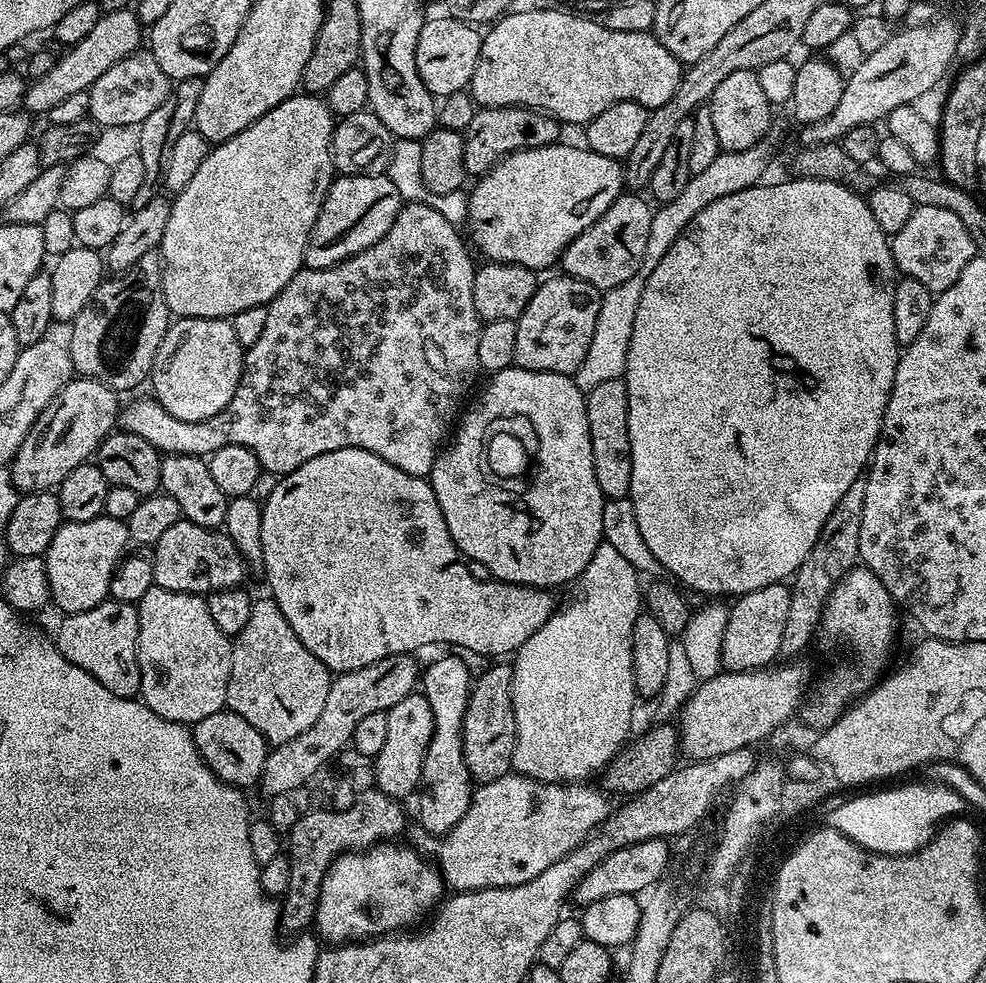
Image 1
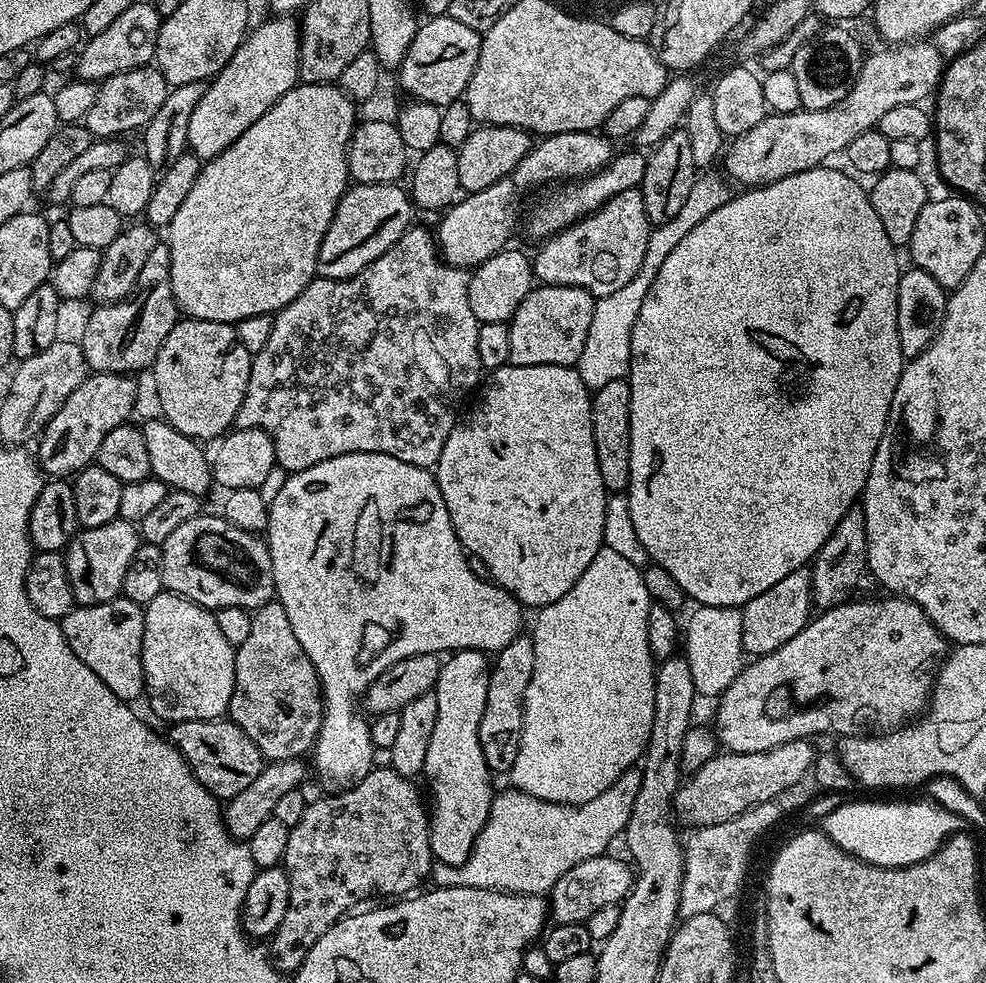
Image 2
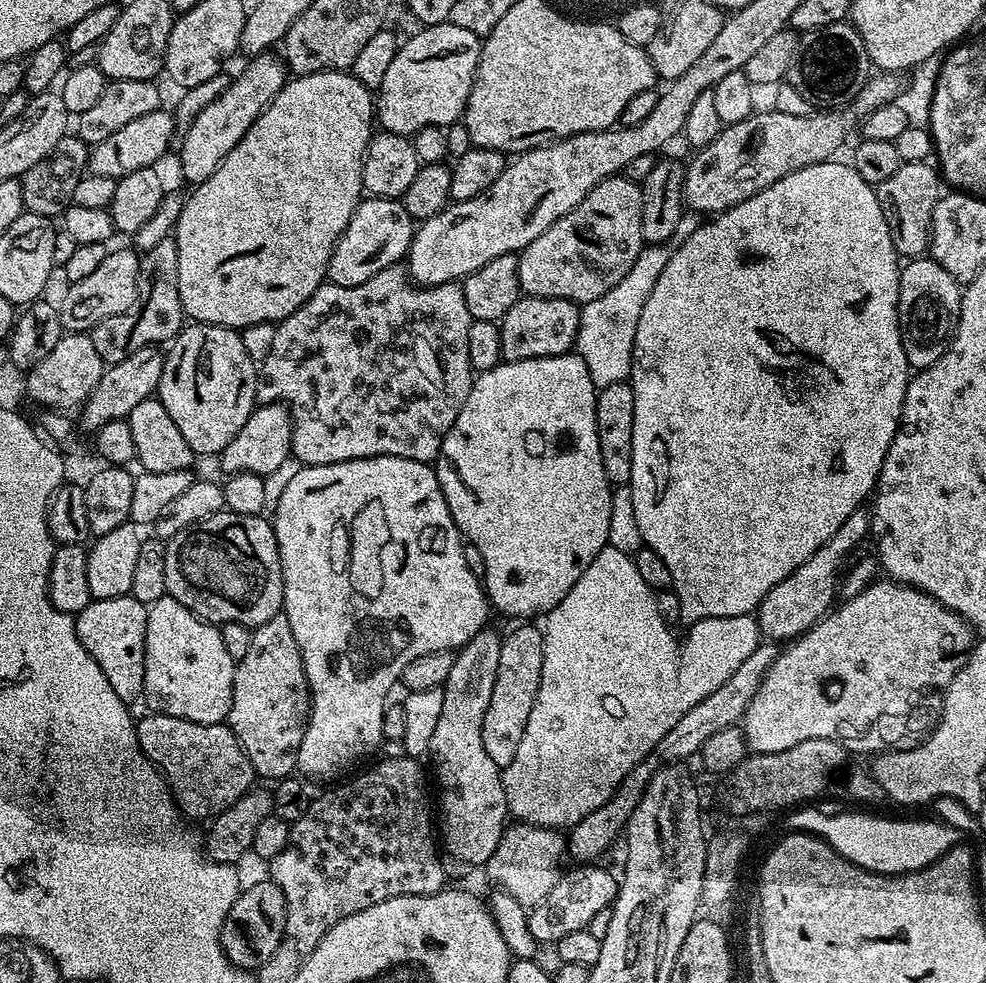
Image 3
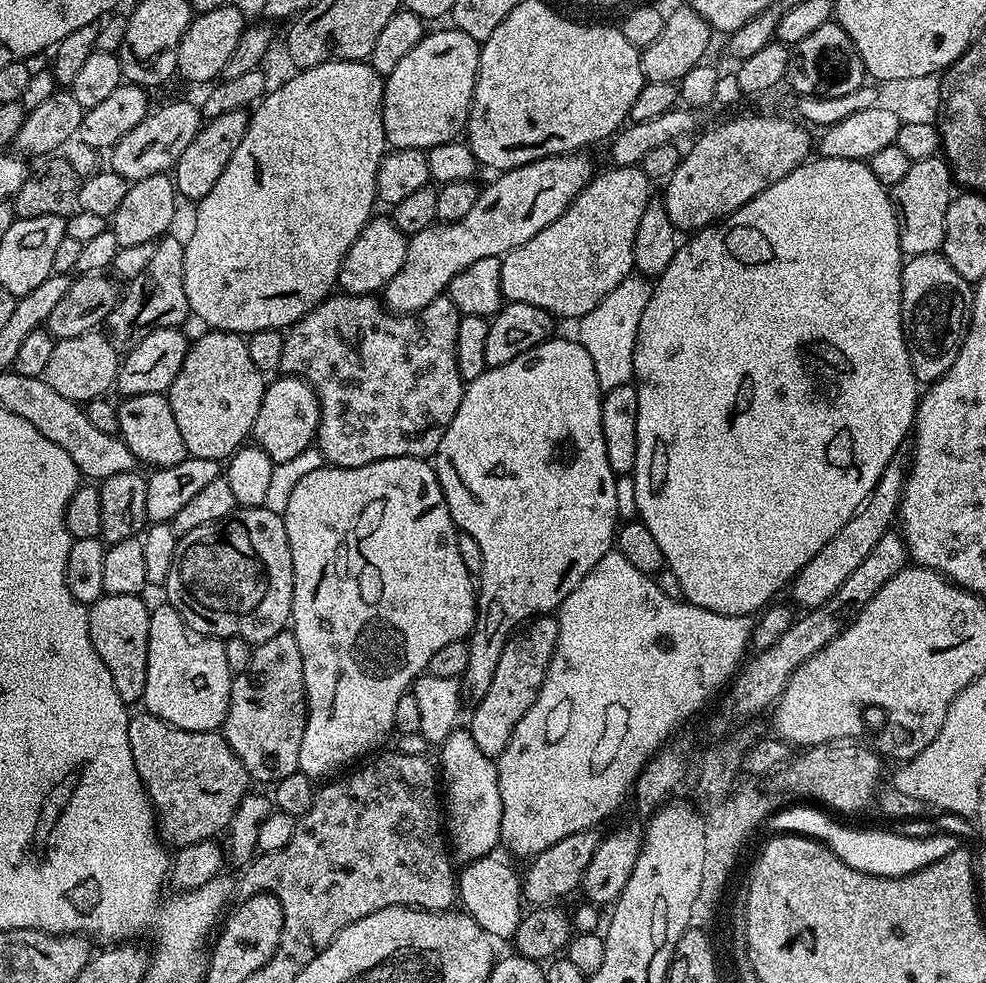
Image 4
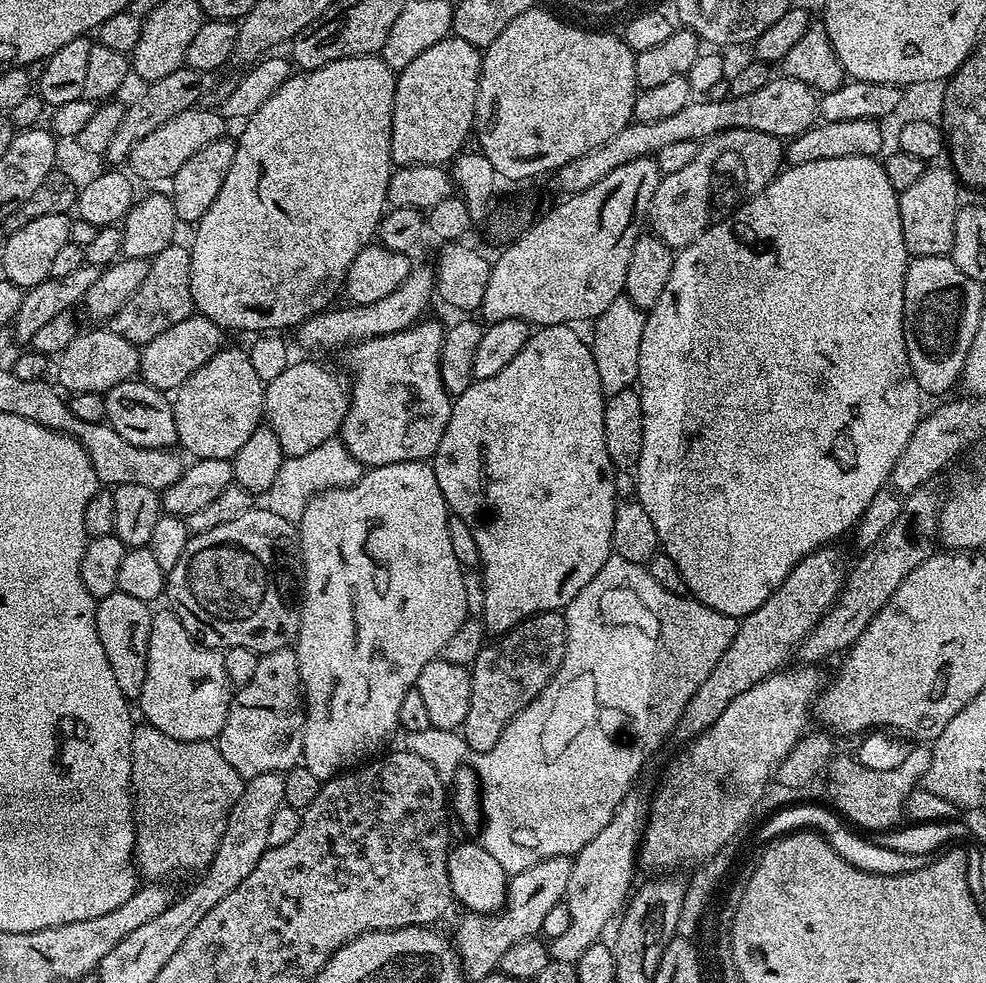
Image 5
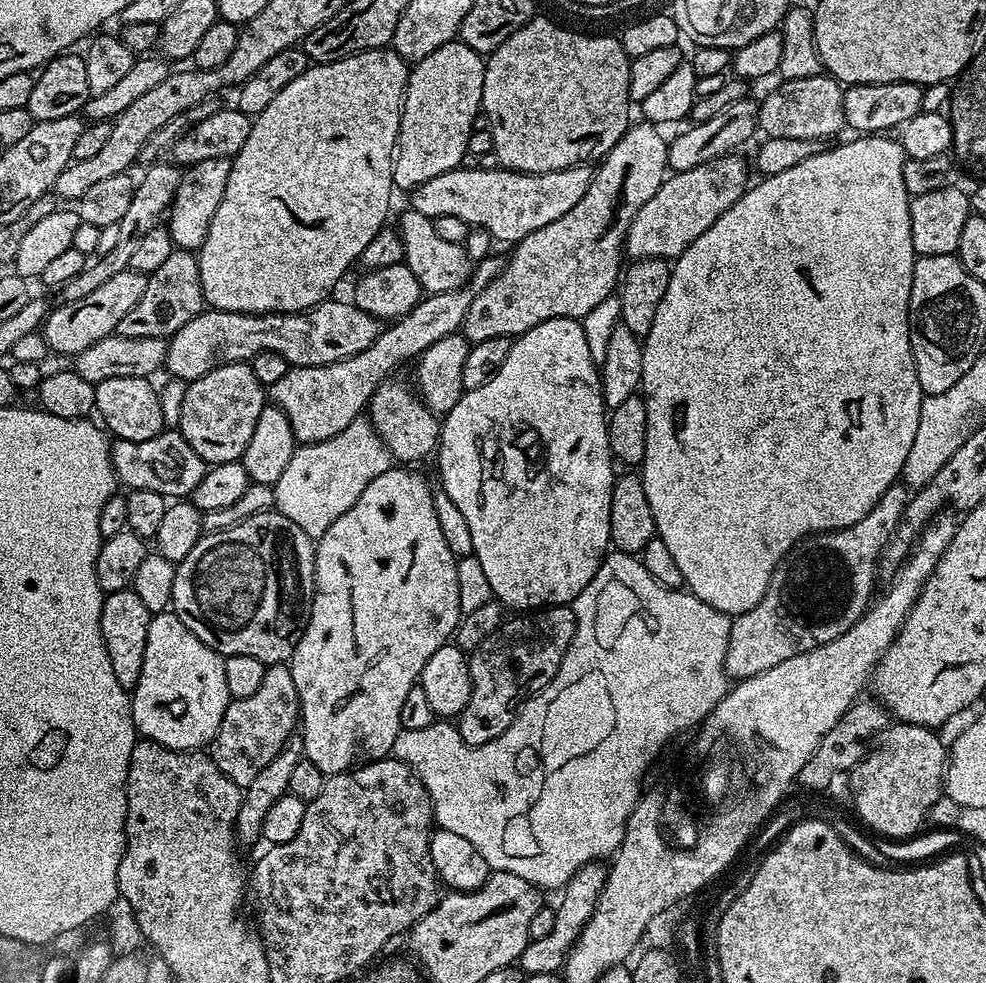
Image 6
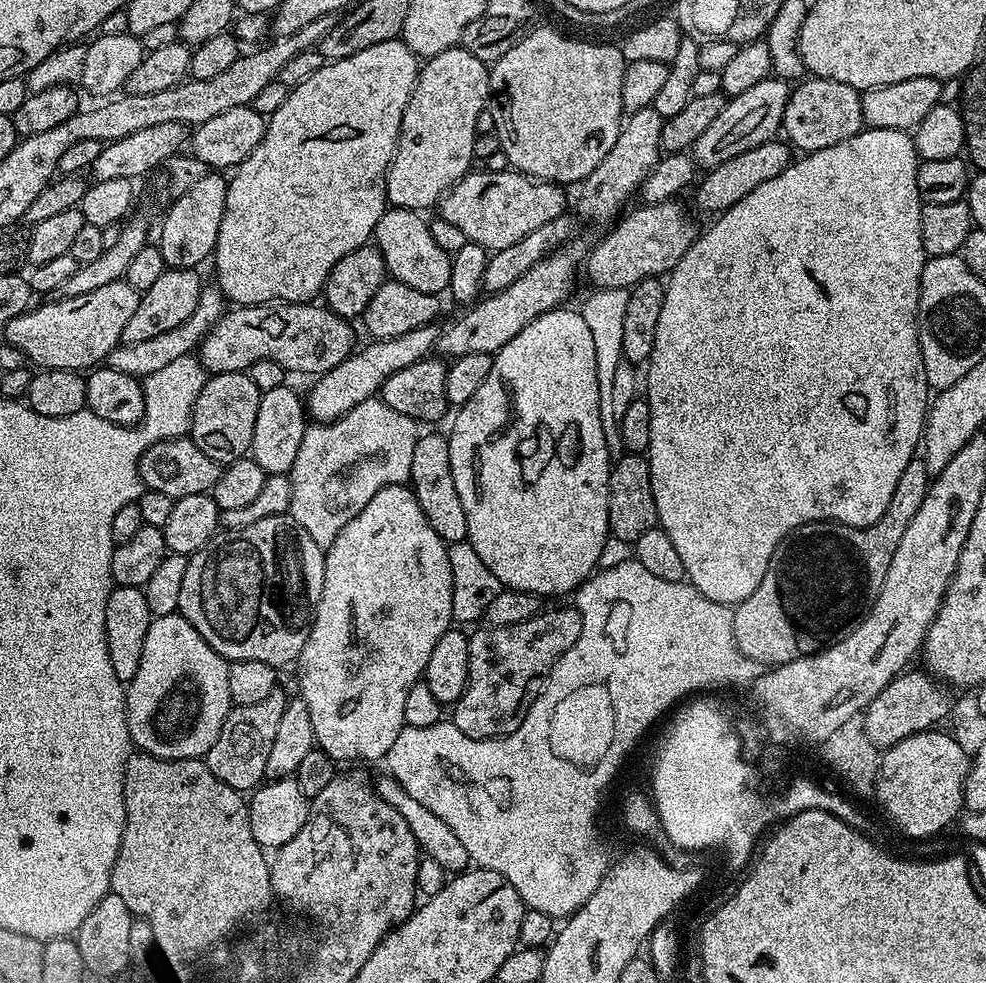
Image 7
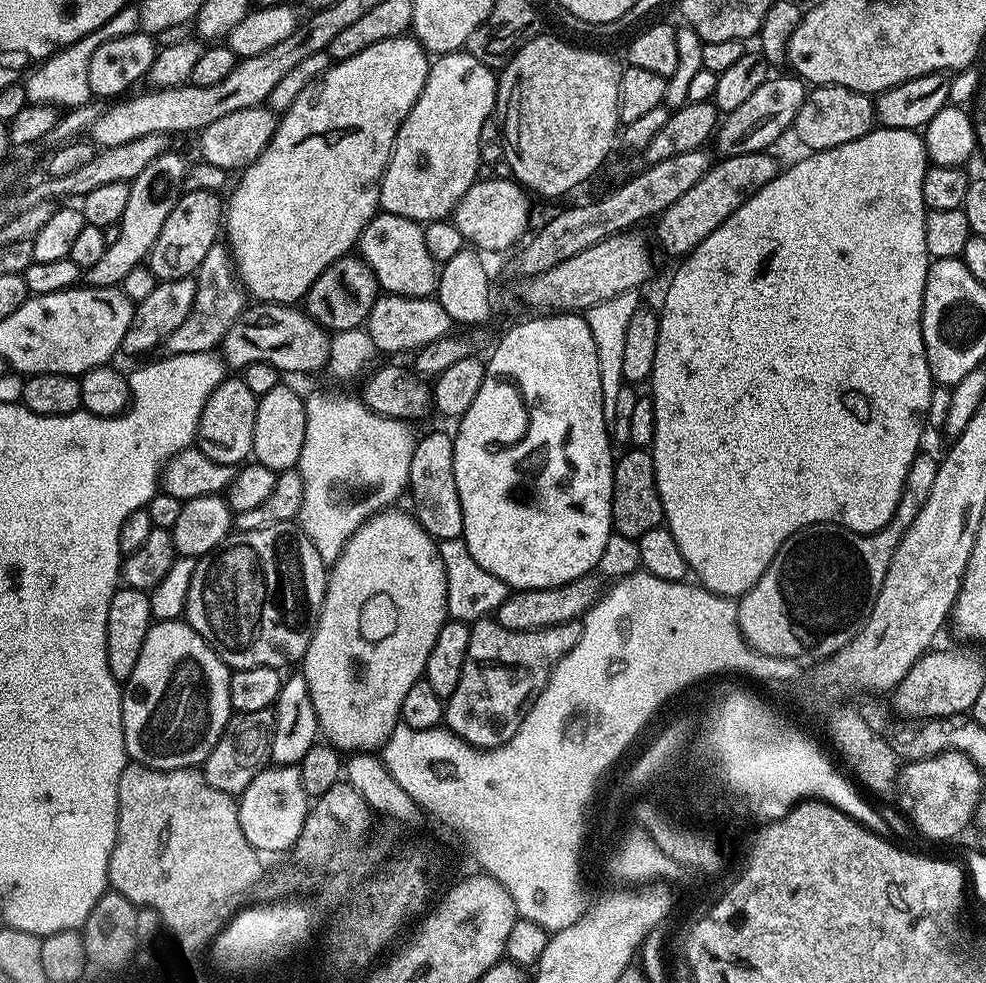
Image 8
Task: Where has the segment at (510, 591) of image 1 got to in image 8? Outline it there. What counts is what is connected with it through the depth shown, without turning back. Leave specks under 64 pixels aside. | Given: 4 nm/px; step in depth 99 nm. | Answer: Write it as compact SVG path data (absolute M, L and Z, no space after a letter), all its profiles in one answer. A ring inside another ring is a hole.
M385 510L371 516L357 532L350 537L339 559L331 565L328 572L328 588L324 592L322 614L318 618L318 626L310 638L310 646L306 650L302 661L302 675L310 686L310 698L314 702L314 714L320 723L320 732L325 736L327 743L337 749L345 750L376 750L379 749L388 735L396 728L400 720L400 707L406 699L410 686L418 682L424 675L424 667L430 658L430 650L434 650L434 642L438 642L438 633L442 626L448 623L450 617L447 608L447 580L443 563L440 561L440 551L437 543L428 535L428 531L416 521L415 515L407 511Z

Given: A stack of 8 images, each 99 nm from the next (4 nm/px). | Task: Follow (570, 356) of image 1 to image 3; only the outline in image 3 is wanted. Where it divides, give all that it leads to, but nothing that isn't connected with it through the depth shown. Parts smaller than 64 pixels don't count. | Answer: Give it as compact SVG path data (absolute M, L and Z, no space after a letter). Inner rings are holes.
M521 295L510 310L498 321L502 338L502 357L509 360L529 360L561 356L576 347L576 335L580 325L580 308L573 300L562 298L538 298Z

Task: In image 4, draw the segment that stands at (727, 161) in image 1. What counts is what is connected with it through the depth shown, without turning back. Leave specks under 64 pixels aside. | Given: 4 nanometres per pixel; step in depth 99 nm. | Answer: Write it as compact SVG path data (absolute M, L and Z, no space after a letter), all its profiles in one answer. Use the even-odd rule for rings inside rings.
M627 276L606 294L606 298L602 298L602 302L598 302L598 306L594 306L594 310L590 310L590 314L579 317L578 339L594 362L594 374L598 374L601 389L622 386L633 379L638 322L642 322L642 310L646 310L646 302L650 302L652 286L653 281L647 276Z

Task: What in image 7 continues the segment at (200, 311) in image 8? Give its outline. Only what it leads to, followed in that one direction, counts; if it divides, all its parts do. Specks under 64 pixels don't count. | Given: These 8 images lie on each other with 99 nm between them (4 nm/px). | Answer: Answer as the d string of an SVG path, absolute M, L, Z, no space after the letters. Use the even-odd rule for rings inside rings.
M215 286L201 287L198 306L194 306L194 314L190 314L190 318L186 318L186 322L182 322L180 326L174 326L171 330L166 330L163 334L158 334L157 337L151 337L149 341L117 344L116 349L108 355L107 367L122 370L122 374L130 374L137 378L143 378L157 370L162 370L175 359L191 355L199 347L209 330L219 322L225 311L226 297L224 293Z

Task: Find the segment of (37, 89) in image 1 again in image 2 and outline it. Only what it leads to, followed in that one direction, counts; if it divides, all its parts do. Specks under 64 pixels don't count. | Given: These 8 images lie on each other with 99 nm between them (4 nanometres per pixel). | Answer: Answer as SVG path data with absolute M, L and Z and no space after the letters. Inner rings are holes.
M138 2L130 6L130 10L123 12L116 21L110 22L102 34L88 36L83 41L76 57L75 75L82 80L99 82L126 70L149 67L156 54L161 19L155 3Z

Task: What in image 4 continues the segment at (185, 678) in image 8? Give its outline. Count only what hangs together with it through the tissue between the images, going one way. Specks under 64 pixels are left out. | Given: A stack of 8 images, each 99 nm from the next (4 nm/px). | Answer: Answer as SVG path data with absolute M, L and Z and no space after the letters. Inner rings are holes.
M161 602L157 608L153 607L150 612L150 642L148 643L148 665L146 666L146 690L144 691L143 707L151 715L162 718L167 724L172 724L175 728L182 730L194 730L195 732L215 732L228 719L228 704L232 701L232 682L234 673L230 670L230 666L226 666L226 650L224 649L224 641L218 640L214 636L203 636L195 632L185 620L180 617L178 610L174 610L171 604Z

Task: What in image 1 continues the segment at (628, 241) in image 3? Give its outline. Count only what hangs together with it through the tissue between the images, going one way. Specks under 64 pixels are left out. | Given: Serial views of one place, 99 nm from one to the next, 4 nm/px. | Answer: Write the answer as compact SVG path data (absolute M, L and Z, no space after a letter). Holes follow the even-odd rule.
M621 194L613 202L610 210L598 218L566 250L559 258L558 264L563 275L573 276L582 282L590 282L590 286L607 290L614 286L622 286L626 278L630 278L640 268L642 254L646 254L646 238L650 238L650 222L653 205L640 194Z

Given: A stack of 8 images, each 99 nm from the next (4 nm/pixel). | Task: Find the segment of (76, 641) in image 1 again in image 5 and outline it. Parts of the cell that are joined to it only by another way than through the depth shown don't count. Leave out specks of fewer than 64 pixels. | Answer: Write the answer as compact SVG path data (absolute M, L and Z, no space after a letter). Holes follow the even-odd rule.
M119 590L99 600L96 606L96 625L98 639L102 641L102 650L106 650L106 659L110 662L110 670L114 670L114 678L118 681L118 690L129 702L139 701L142 686L146 682L146 662L148 661L148 643L150 642L150 626L153 609L149 601L133 598L130 594L122 594Z

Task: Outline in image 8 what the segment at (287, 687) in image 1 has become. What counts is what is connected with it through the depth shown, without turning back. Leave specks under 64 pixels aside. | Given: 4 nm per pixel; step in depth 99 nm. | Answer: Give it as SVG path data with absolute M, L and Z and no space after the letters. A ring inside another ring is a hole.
M272 708L238 712L230 717L214 750L210 750L210 754L204 759L202 765L206 782L210 782L210 786L214 786L214 790L222 790L236 798L246 790L246 786L250 786L250 782L258 775L261 768L269 763L273 719Z

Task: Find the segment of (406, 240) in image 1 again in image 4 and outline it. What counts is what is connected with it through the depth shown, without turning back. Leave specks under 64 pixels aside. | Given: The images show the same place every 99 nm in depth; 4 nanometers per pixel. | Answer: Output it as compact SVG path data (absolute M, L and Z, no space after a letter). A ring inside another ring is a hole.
M333 294L327 300L322 301L314 310L307 312L297 324L287 329L282 346L280 372L305 380L316 392L316 397L320 403L320 421L318 422L314 444L315 447L320 449L329 465L338 468L357 468L386 458L402 458L403 456L428 458L438 450L450 422L454 422L454 414L458 414L458 406L462 402L466 387L465 380L458 374L458 362L456 361L460 317L460 312L454 306L454 302L450 302L447 294L440 296L434 302L430 302L430 306L426 306L417 312L411 312L408 316L398 316L395 312L389 312L375 295Z

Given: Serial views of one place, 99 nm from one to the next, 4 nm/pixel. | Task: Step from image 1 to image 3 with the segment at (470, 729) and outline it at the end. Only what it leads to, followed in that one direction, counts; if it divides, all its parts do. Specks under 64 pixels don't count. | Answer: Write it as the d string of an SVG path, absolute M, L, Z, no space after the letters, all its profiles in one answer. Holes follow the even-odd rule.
M520 622L513 632L504 632L498 654L498 678L494 678L494 690L490 694L490 706L486 706L486 718L482 718L482 746L490 759L503 770L514 762L522 734L526 734L526 722L530 722L530 710L538 694L538 682L542 678L542 646L544 634L535 623Z

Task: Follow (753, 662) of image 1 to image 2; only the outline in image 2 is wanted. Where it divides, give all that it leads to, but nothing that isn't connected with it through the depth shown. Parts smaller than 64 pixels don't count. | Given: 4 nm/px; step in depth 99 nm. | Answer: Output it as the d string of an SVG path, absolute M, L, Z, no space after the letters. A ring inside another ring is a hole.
M802 567L794 574L786 574L786 578L782 578L782 582L774 582L774 586L770 586L770 590L758 594L758 598L750 598L750 602L744 605L742 642L745 653L749 657L755 658L778 650L778 646L790 642L790 638L794 638L794 634L798 634L808 625L813 612L811 571L807 567Z

